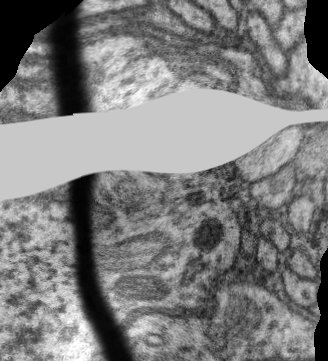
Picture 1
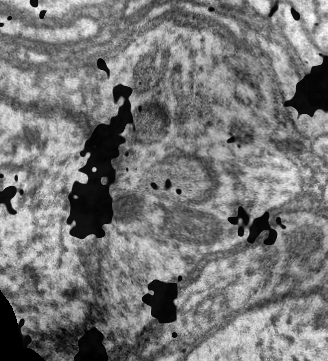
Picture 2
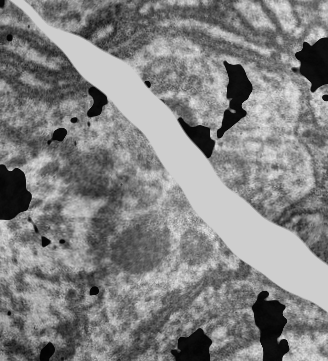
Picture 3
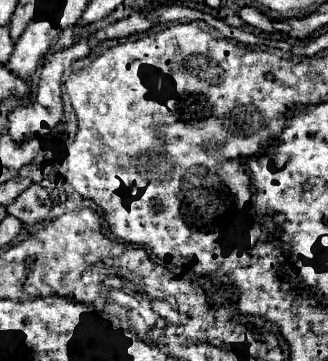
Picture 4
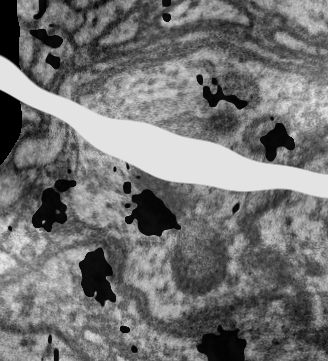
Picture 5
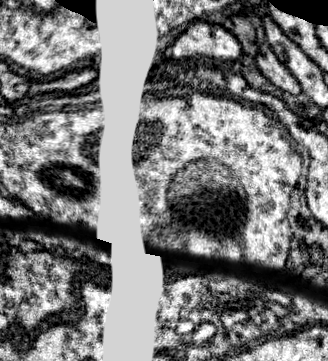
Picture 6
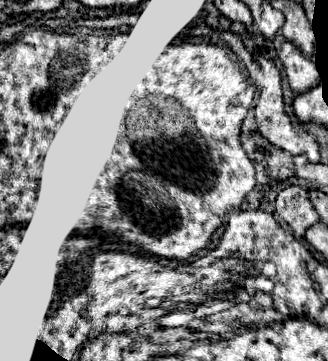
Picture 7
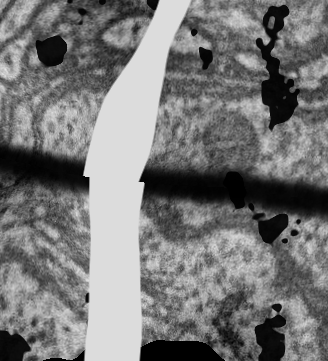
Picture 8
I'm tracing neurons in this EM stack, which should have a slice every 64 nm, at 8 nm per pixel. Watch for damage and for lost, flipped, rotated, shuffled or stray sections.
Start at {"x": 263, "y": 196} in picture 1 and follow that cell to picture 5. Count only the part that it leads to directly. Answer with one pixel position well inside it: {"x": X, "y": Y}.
{"x": 9, "y": 189}

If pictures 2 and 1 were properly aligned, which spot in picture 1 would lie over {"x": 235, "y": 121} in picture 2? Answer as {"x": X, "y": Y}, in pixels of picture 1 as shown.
{"x": 192, "y": 193}

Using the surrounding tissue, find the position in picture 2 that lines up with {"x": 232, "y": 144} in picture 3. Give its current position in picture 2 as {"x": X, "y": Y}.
{"x": 198, "y": 148}

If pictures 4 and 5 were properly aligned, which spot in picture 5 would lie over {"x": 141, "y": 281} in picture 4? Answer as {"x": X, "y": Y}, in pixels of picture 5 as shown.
{"x": 126, "y": 337}

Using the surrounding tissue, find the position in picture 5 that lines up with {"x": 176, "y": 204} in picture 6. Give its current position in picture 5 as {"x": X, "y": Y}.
{"x": 191, "y": 201}

